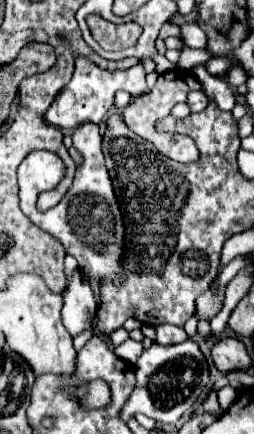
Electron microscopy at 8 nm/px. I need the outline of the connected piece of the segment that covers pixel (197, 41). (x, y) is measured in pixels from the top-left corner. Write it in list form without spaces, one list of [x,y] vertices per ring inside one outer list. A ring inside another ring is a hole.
[[[185,23],[181,27],[181,39],[191,49],[205,49],[205,45],[207,45],[207,35],[195,23]]]

